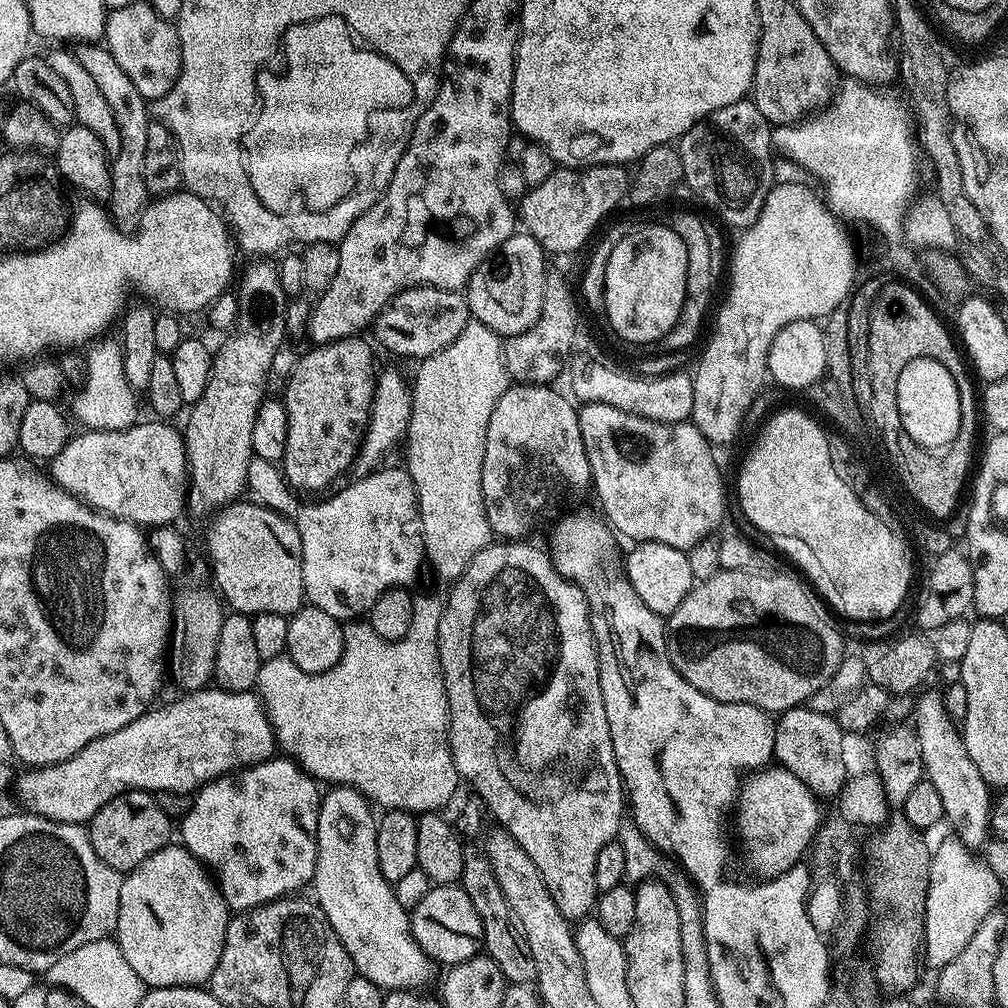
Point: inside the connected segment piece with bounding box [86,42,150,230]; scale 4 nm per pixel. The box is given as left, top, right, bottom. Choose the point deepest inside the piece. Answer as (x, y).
(127, 195)

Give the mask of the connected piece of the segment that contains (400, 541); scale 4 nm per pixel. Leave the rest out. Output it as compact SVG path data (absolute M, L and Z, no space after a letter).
M380 468L363 475L320 504L308 504L294 516L302 540L305 599L334 619L348 622L365 615L386 590L409 587L424 562L426 537L421 530L416 487L407 469Z

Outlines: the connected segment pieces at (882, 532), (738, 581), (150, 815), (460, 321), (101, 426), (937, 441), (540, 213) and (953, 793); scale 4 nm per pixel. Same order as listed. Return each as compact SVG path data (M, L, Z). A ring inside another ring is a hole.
M784 408L781 412L776 412L764 424L764 429L756 436L756 441L752 444L752 449L748 452L748 457L744 460L744 465L740 468L740 477L736 480L736 496L738 507L744 512L744 516L752 524L753 529L758 533L765 532L768 538L778 534L793 535L794 538L800 538L814 552L818 562L822 562L826 566L826 570L830 572L831 578L834 578L834 584L838 586L838 590L842 594L842 602L848 603L849 621L855 620L884 620L887 616L892 616L904 604L904 599L908 596L908 587L912 584L912 560L908 557L908 548L900 541L901 533L892 529L888 525L884 525L882 521L868 509L863 499L850 488L848 481L838 471L837 465L832 464L830 458L830 450L828 449L829 433L824 433L820 429L820 424L816 420L811 420L804 412L799 412L796 408Z
M719 571L708 580L699 581L688 593L683 602L674 610L666 620L666 635L668 637L668 657L672 664L702 694L714 698L720 704L749 704L755 708L762 709L769 714L779 714L791 708L803 705L820 687L828 683L841 660L846 655L844 640L832 621L833 613L829 605L799 575L794 576L772 576L773 574L753 574L751 571Z
M123 792L114 797L98 814L94 814L86 825L90 842L94 846L94 854L106 866L116 872L127 874L135 870L140 863L159 848L169 847L171 836L174 836L174 824L168 815L158 806L155 795L151 792Z
M405 288L392 300L374 321L375 343L396 356L423 358L450 346L470 319L468 301L463 291L447 292L445 288Z
M101 339L91 349L93 352L87 353L89 378L86 381L85 388L75 393L76 401L72 404L77 418L84 423L83 427L98 432L129 428L131 424L137 423L138 420L138 416L136 416L136 396L138 396L138 392L137 389L130 386L130 382L126 378L124 351L120 348L119 339L108 339Z
M914 358L898 374L898 410L901 412L903 435L908 436L920 450L947 449L960 429L958 386L941 363L930 358Z
M594 164L591 168L557 167L556 171L546 178L546 182L533 184L518 202L518 220L523 231L534 237L544 247L545 253L576 252L588 239L593 239L592 231L604 220L607 212L612 212L625 199L628 190L630 172L619 164Z
M939 691L923 692L915 697L910 720L922 752L925 777L937 788L942 798L944 820L952 823L956 831L953 832L955 839L961 840L968 848L979 849L990 836L990 815L994 803L993 797L988 797L990 786L982 774L978 774L978 766L974 766L964 745L961 729L954 725L950 714L946 714L943 695Z

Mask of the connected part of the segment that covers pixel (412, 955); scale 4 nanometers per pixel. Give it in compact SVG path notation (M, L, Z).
M337 787L332 797L325 799L323 811L316 827L316 888L315 903L326 914L334 934L350 954L359 975L385 990L420 990L432 980L434 962L422 950L412 933L409 913L396 901L396 890L382 878L378 866L378 842L376 841L377 817L372 816L373 805L364 799L357 788Z

